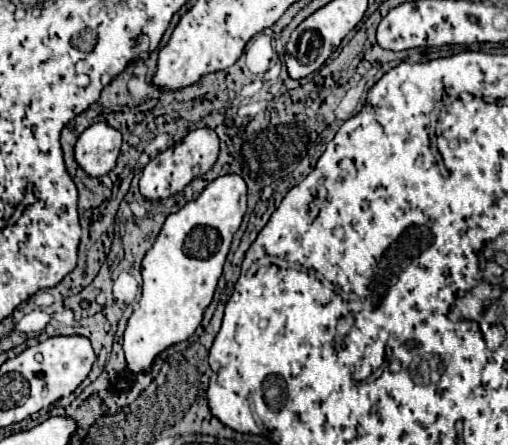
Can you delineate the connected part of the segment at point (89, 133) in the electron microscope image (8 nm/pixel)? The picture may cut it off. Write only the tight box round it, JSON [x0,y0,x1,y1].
[74,122,122,176]

